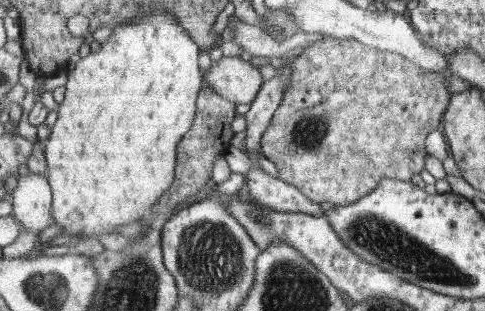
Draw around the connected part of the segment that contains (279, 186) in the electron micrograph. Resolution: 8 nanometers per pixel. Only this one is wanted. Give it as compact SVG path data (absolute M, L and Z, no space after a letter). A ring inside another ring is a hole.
M252 164L246 174L249 199L265 208L280 212L306 213L317 217L326 217L322 204L311 200L296 186L280 178L269 176L258 166Z

